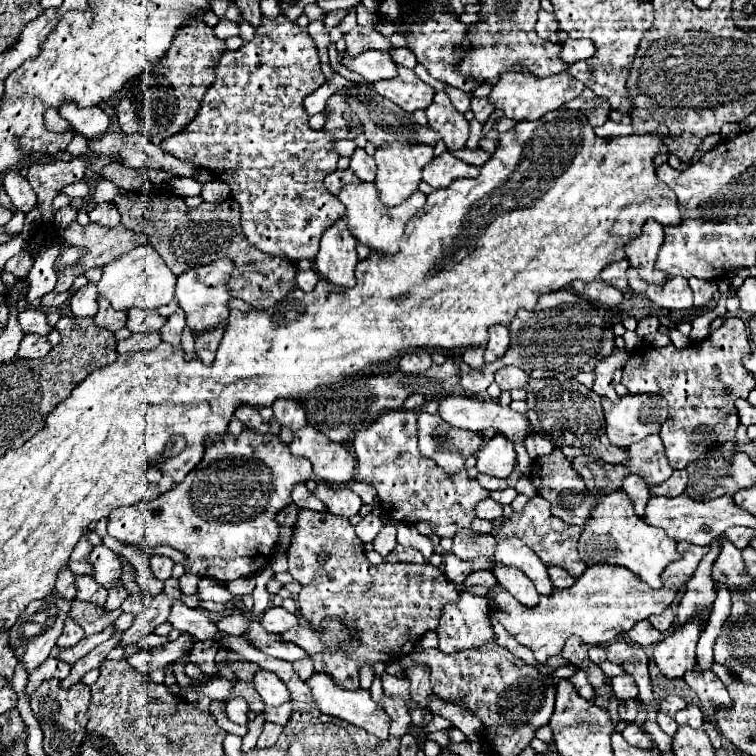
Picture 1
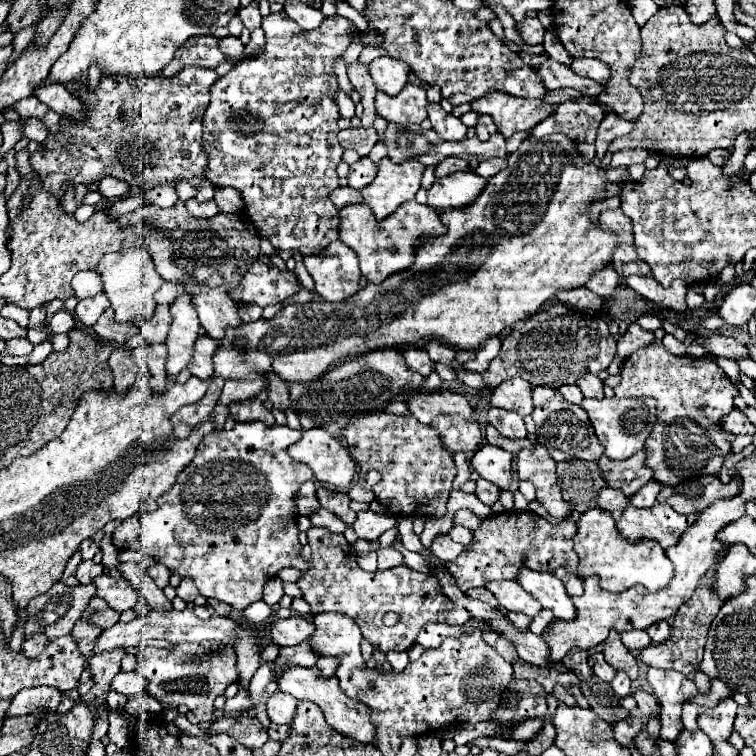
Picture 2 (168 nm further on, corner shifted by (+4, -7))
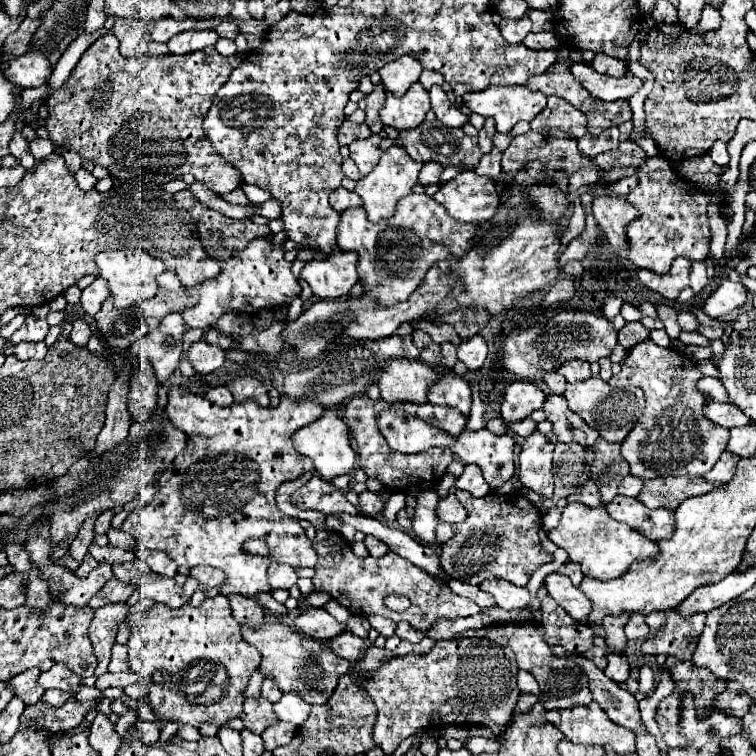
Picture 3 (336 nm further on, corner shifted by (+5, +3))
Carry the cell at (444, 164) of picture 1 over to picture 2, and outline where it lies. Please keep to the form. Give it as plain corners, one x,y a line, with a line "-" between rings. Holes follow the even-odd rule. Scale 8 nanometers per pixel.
455,172
453,176
435,180
433,188
427,192
427,204
437,212
465,208
477,200
485,186
487,180
475,172

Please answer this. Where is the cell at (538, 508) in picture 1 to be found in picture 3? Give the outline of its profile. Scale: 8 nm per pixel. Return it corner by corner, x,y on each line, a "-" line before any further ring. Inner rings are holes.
456,490
456,498
468,510
468,518
462,524
454,524
454,538
442,544
440,562
450,578
480,584
486,578
506,578
516,586
526,586
532,572
552,562
552,554
540,546
540,510
518,494
488,494
474,498
466,490

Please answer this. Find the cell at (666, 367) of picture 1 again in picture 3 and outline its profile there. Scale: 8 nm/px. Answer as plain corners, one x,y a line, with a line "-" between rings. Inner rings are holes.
650,338
628,350
620,374
612,376
608,384
638,386
646,394
646,414
622,442
622,456
634,476
644,480
658,476
704,476
726,450
730,432
704,416
704,408
712,398
698,390
700,376
694,360
674,348
662,348

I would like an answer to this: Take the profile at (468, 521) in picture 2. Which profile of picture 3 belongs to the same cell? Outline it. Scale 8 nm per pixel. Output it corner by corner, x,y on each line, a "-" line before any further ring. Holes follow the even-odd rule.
448,494
438,504
438,518
442,522
450,522
450,524
464,522
466,520
466,508
460,504
460,500
454,494

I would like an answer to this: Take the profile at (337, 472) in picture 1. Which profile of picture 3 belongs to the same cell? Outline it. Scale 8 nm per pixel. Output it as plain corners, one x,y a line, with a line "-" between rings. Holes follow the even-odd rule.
326,410
324,416
318,418
314,424
304,426
302,430
294,432
292,444
294,444
294,448
296,448
300,454
312,458
316,472
318,472
324,480
328,480
328,482
330,482
334,476
348,474
348,472
354,468
356,454
354,454
352,446
350,446
350,440
348,440
348,426
344,424
344,420
338,416
336,410

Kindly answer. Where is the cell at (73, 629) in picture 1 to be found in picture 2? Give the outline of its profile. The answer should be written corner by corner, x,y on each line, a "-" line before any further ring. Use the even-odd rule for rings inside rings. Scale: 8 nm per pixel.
79,620
79,622
75,624
75,628
73,628
71,634
73,634
79,650
81,650
85,656
91,656
91,654
93,654
93,648
95,648
95,642
97,642
97,638
101,636
101,632
103,632
103,630
97,628
95,624
85,622
85,620

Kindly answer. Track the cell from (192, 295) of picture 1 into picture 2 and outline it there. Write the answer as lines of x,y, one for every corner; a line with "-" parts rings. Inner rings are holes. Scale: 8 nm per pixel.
183,294
171,304
171,328
167,334
167,384
175,382
175,376
187,366
193,356
193,344
199,332
199,318
195,306
191,304
191,296

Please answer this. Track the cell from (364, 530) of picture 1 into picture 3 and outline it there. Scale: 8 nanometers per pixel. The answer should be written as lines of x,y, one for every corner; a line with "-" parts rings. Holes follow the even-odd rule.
364,490
362,494
358,494
358,510
364,514
364,516
376,516
382,508
382,502
380,502
380,496
376,492
370,492
370,490

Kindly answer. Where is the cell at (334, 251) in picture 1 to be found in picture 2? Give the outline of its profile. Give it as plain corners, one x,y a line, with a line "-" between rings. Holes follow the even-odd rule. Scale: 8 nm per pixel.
335,240
321,256
305,256
303,264
325,302
343,302
359,290
359,260
341,240

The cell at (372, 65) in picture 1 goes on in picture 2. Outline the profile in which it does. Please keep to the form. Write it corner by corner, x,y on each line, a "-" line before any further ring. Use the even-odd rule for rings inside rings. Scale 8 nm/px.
389,56
373,60
369,66
369,74
373,76
377,88
389,96
399,94
405,88
409,82
409,72
411,68
405,62
393,60

